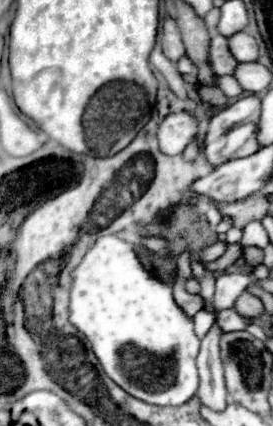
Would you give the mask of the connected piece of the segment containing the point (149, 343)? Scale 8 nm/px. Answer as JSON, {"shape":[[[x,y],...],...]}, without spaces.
{"shape":[[[115,235],[97,237],[81,263],[71,271],[71,279],[69,323],[87,337],[111,381],[131,397],[151,405],[181,405],[195,395],[199,383],[195,359],[201,341],[193,331],[193,319],[175,303],[171,285],[143,267],[131,243]]]}

